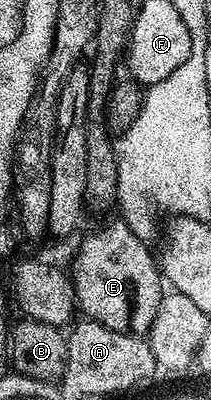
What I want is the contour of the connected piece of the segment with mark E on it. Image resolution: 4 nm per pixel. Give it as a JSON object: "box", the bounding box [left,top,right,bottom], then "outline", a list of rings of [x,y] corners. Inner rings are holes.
{"box":[72,219,164,337],"outline":[[[107,219],[107,224],[96,229],[78,248],[72,271],[74,299],[85,319],[108,326],[108,330],[145,337],[156,318],[156,310],[160,310],[164,277],[155,253],[153,256],[146,249],[147,241],[140,239],[125,220],[112,219]]]}

